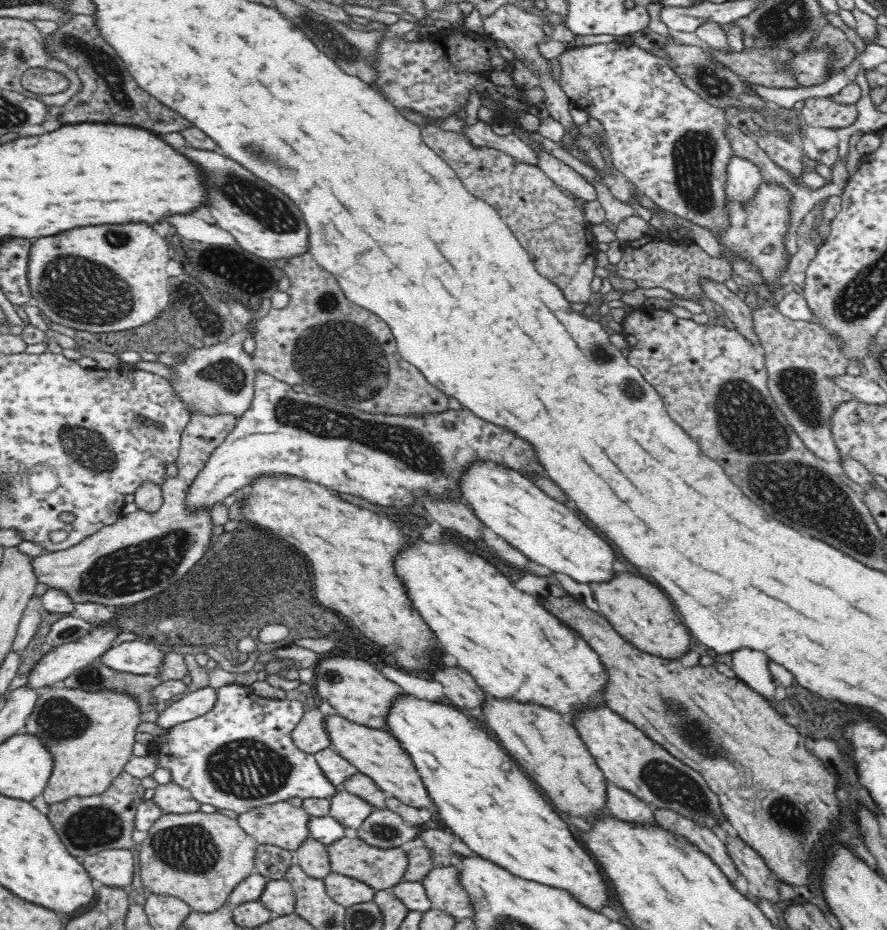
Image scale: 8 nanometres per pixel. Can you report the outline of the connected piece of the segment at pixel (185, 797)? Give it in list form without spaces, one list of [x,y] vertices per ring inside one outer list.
[[[176,783],[159,784],[155,788],[154,801],[165,813],[191,813],[200,811],[200,803],[192,798],[188,788]]]

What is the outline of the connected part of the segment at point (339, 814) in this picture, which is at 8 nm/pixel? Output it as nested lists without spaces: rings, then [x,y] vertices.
[[[340,790],[330,802],[330,815],[348,828],[357,829],[374,812],[374,805],[346,790]]]

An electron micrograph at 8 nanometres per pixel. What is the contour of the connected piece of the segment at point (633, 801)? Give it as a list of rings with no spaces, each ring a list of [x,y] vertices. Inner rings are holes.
[[[606,782],[606,785],[608,785],[606,808],[616,820],[630,821],[636,825],[657,825],[651,806],[609,782]]]

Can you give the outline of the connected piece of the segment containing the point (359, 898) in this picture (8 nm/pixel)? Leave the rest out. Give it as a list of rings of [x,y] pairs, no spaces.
[[[334,871],[324,877],[323,881],[330,898],[346,908],[372,901],[376,891],[365,882]]]

